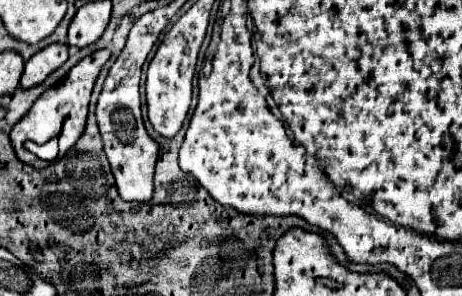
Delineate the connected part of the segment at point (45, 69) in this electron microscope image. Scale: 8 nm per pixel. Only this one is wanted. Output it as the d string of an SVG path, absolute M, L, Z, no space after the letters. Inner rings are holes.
M50 44L38 54L34 54L24 68L20 88L28 90L36 84L42 84L56 68L60 68L68 60L68 46L64 44Z

